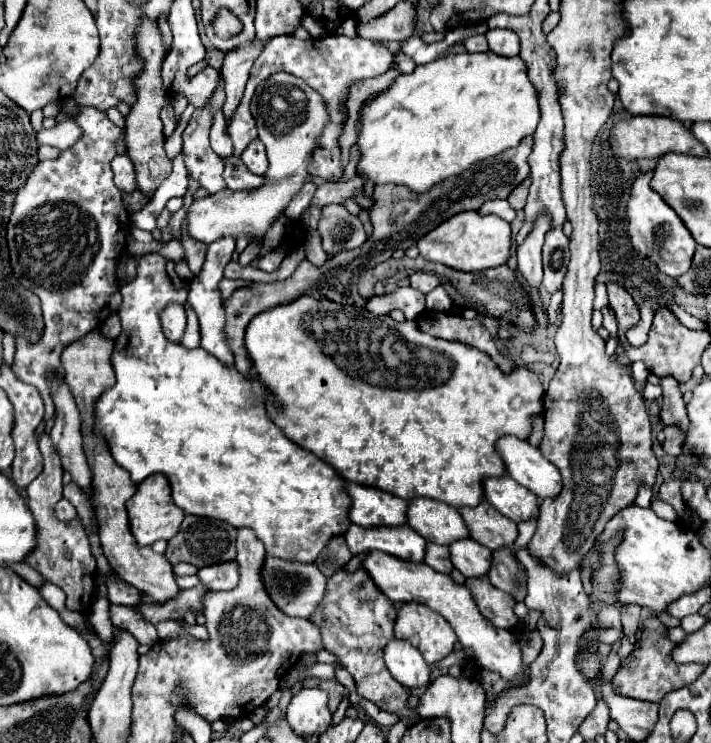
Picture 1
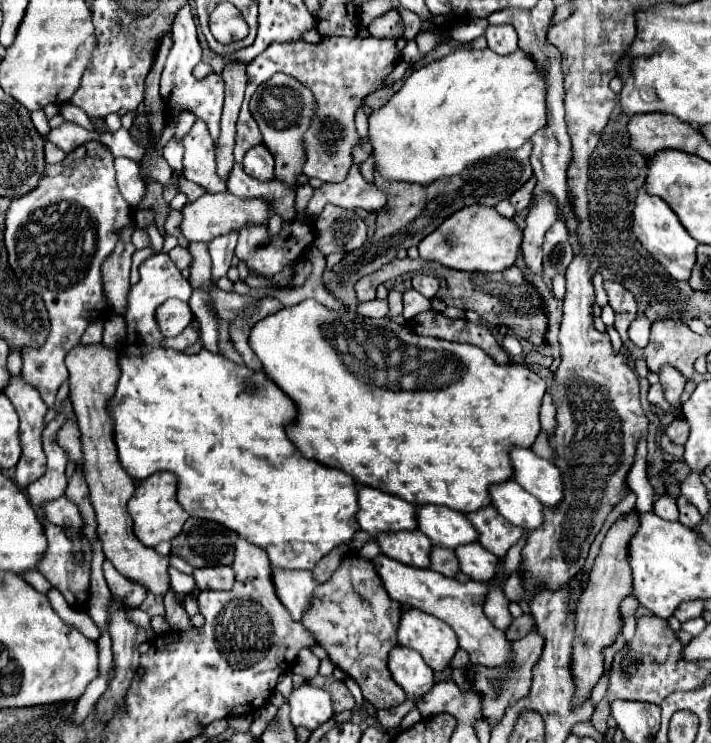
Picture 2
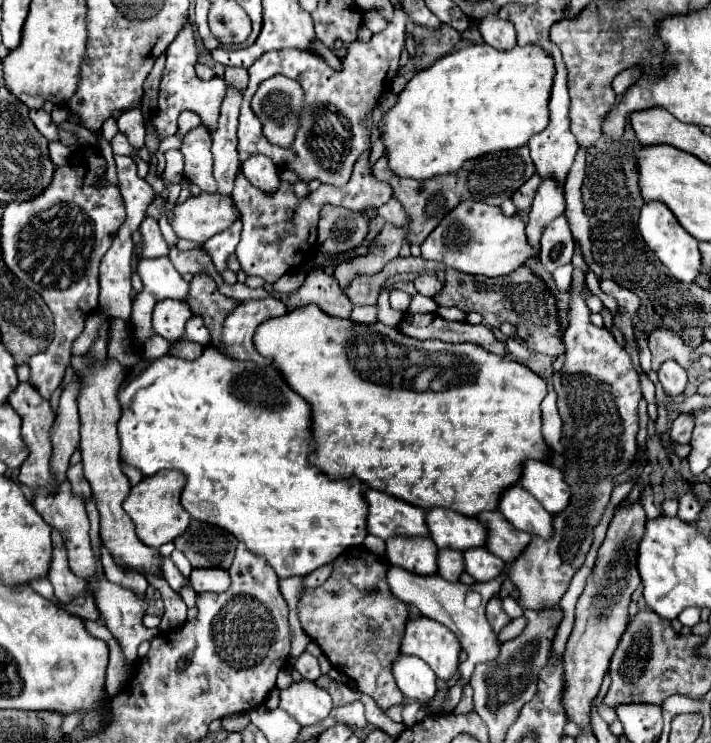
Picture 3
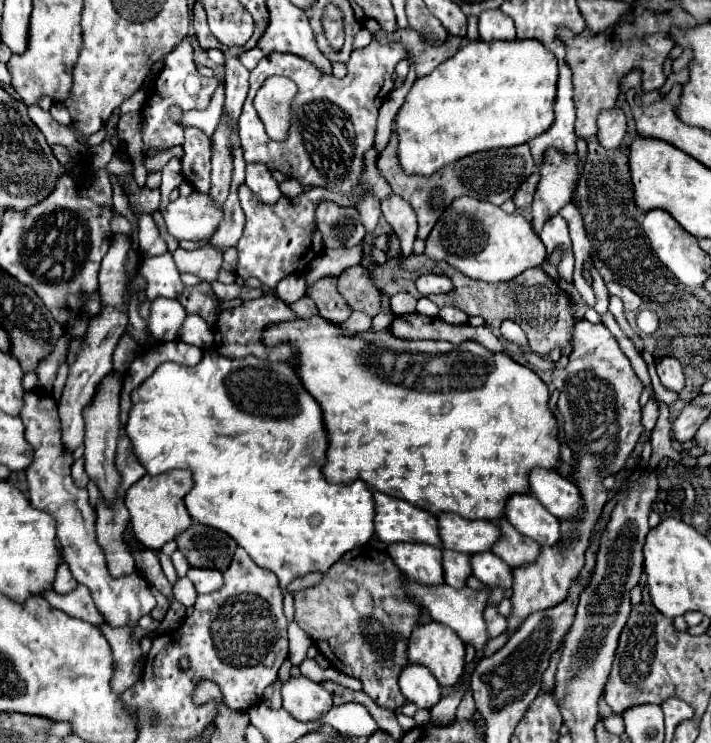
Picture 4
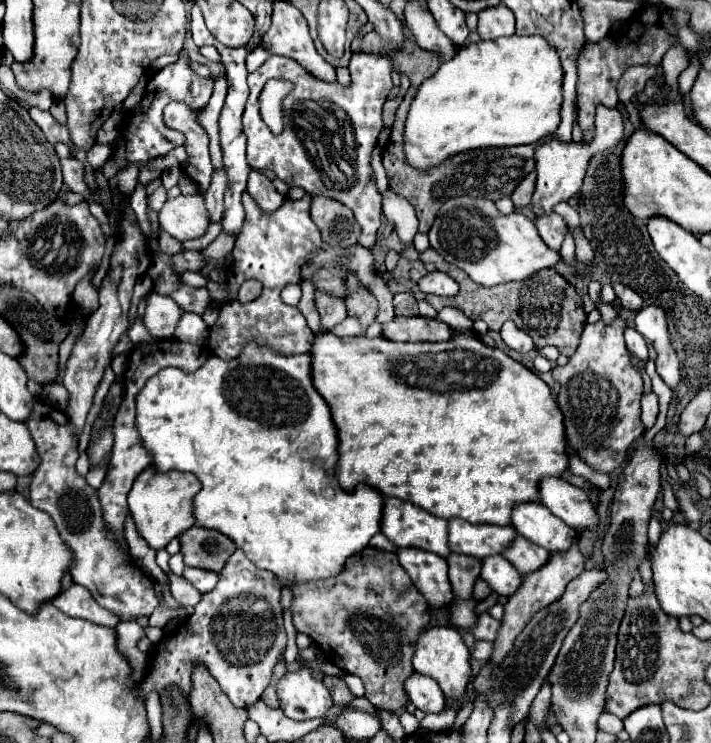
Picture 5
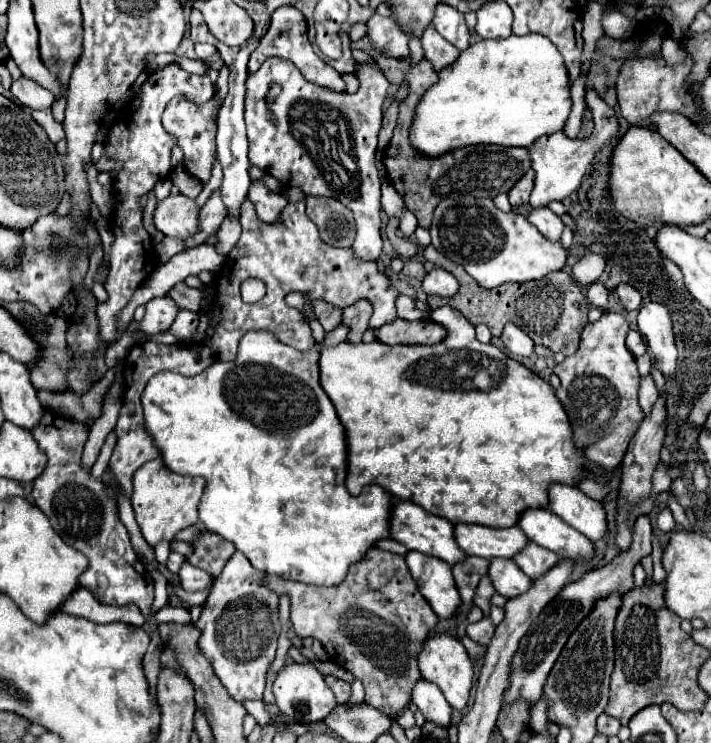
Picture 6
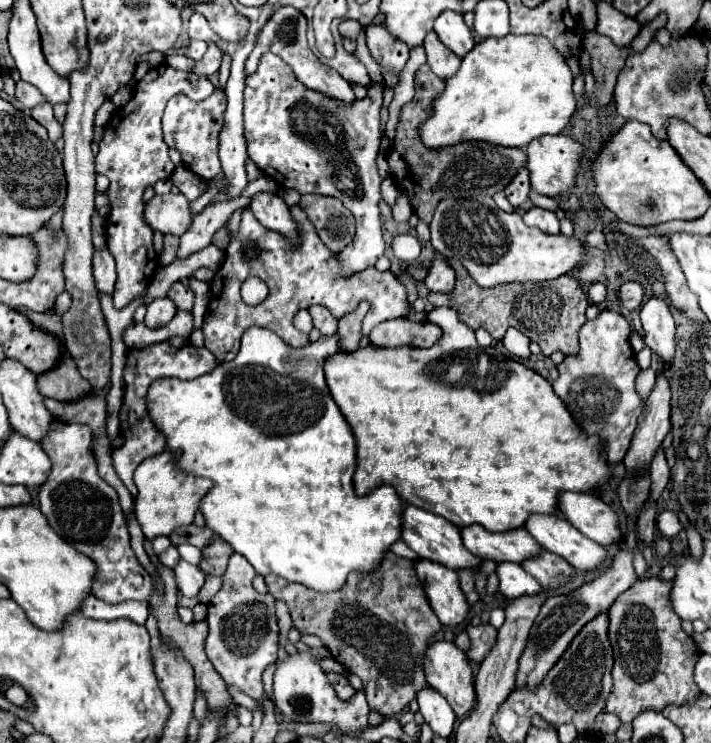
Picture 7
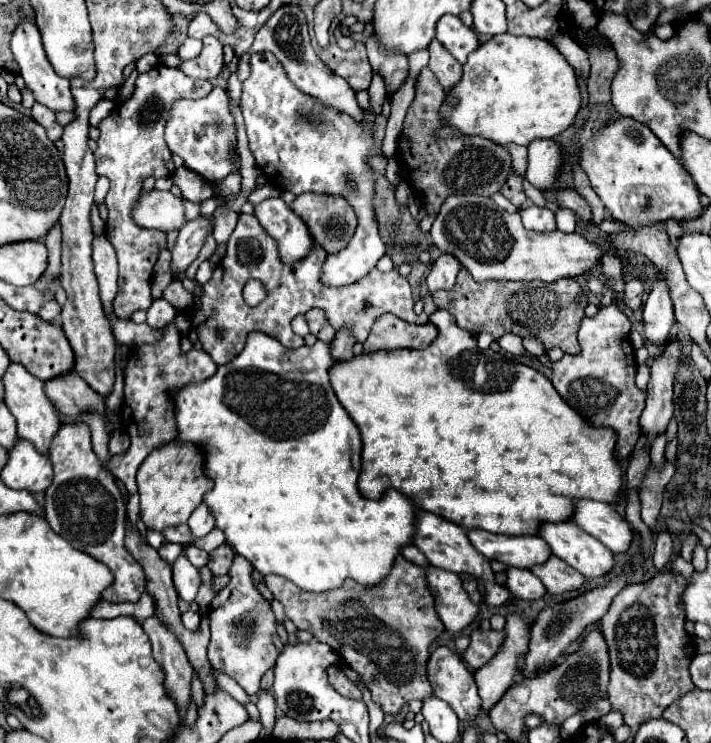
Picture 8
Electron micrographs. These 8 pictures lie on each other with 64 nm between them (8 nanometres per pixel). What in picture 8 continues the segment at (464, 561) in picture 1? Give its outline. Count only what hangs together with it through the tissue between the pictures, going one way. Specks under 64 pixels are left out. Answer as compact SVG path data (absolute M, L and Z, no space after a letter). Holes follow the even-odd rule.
M506 568L506 584L508 592L520 600L538 600L546 594L544 584L540 584L540 580L524 568Z

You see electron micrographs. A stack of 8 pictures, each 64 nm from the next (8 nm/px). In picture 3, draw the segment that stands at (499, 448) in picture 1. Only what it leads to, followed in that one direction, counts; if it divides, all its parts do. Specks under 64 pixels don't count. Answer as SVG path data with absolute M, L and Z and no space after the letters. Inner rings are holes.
M526 458L522 464L520 486L536 496L550 514L568 506L568 484L564 484L562 472L548 462Z

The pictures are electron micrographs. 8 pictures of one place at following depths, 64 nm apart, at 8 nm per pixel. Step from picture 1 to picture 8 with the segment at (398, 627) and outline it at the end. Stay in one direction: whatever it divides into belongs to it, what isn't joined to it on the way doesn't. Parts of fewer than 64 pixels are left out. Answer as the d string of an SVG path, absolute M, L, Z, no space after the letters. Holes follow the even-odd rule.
M438 646L428 660L428 680L436 696L452 706L460 720L474 720L482 706L468 666L448 646Z

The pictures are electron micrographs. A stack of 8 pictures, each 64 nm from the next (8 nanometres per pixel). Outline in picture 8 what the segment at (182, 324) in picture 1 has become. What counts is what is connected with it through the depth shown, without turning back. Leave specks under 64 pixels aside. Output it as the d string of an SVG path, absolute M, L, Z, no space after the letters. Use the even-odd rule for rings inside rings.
M158 298L148 308L146 324L152 326L152 328L164 328L164 326L168 326L174 320L174 316L176 316L176 308L168 300Z

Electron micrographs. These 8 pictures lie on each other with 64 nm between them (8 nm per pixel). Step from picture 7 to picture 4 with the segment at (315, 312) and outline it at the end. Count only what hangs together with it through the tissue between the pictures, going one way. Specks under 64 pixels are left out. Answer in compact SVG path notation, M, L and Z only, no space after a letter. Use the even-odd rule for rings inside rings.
M324 276L306 288L306 296L316 302L320 316L340 324L348 320L352 308L348 306L344 296L340 296L336 282L338 282L336 276Z

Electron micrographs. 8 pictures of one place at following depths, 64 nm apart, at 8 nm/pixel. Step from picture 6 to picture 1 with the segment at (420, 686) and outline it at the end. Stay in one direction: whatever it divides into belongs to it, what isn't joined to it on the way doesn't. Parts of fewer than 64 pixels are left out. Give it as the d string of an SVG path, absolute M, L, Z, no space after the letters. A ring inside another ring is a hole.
M392 638L390 644L386 644L384 662L390 674L406 688L426 686L430 682L430 668L420 652L400 638Z

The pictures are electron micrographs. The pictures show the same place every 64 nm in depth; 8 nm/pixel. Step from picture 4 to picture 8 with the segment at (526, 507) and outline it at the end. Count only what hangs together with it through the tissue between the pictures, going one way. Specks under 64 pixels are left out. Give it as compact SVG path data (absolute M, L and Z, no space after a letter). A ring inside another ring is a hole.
M572 520L556 524L544 522L538 528L538 536L552 548L554 556L560 556L586 578L604 576L614 566L612 552L596 538L584 534Z

